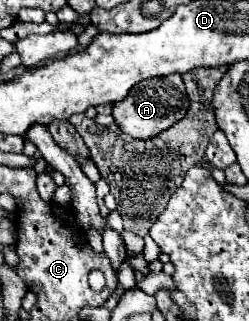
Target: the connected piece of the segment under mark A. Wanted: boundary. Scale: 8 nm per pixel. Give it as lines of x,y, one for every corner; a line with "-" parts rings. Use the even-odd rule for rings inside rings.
172,73
166,77
154,77
154,79
144,79
142,83
136,83
130,89
130,95
126,99
122,99
120,103
114,103
112,115
124,133
132,135
134,139
152,139
162,131
170,129
176,121
180,121
186,115
188,105
190,103
188,103
182,77
178,73

